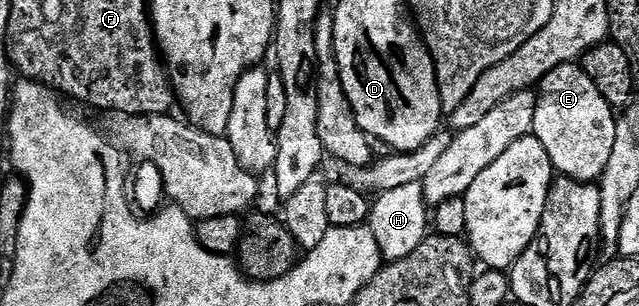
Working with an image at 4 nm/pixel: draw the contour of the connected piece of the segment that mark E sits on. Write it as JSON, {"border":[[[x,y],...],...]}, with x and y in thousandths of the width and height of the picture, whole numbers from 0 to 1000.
{"border":[[[909,206],[878,209],[840,278],[839,310],[842,330],[833,438],[845,464],[845,477],[858,490],[858,516],[869,565],[887,588],[934,592],[945,569],[945,542],[951,542],[951,513],[958,503],[958,477],[964,471],[967,392],[962,356],[955,350],[944,307],[933,288],[933,268],[915,239]]]}

